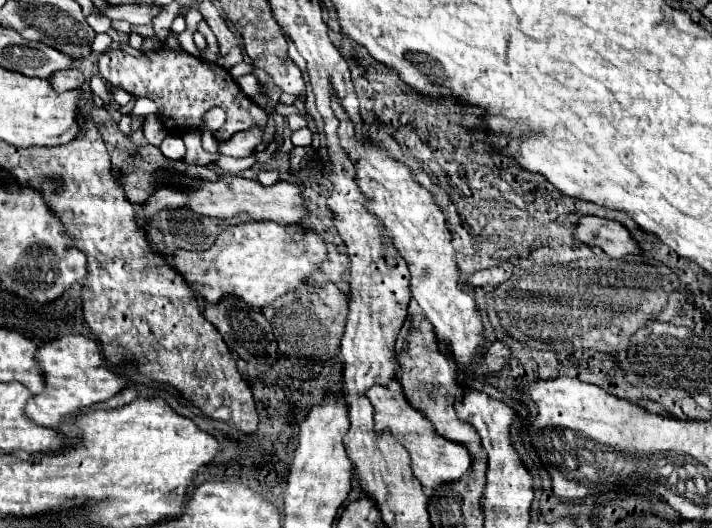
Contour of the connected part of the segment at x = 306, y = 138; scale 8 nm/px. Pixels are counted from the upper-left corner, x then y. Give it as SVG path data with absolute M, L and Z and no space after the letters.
M304 127L291 134L291 141L294 146L310 146L312 144L312 132Z

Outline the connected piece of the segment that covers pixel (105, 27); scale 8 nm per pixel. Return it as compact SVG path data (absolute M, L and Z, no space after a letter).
M95 16L95 18L87 18L87 22L91 24L91 28L101 34L101 32L109 32L111 30L111 20L103 18L103 16Z

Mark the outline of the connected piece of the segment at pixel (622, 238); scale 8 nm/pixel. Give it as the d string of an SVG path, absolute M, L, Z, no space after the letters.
M599 216L581 218L579 226L575 226L575 238L579 238L579 242L585 242L589 246L599 246L611 258L641 252L639 244L617 220L605 220Z

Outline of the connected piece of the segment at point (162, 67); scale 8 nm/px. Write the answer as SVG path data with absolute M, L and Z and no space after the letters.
M165 46L155 52L145 52L141 58L135 58L125 50L107 50L99 56L99 74L111 86L129 90L135 96L147 96L155 100L155 104L159 106L157 114L161 116L169 134L183 134L187 128L199 126L201 116L211 106L221 106L227 112L225 126L215 134L221 142L229 140L235 132L249 130L255 124L267 124L267 114L241 92L241 88L225 68L185 52L169 50Z

